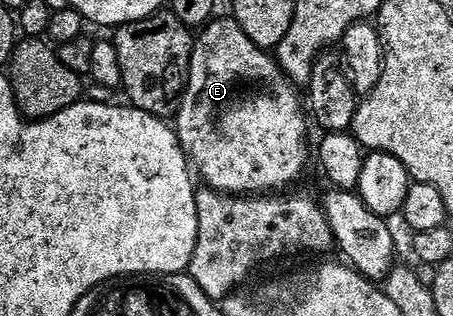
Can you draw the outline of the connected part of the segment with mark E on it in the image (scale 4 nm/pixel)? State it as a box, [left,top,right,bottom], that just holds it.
[173,19,307,195]

